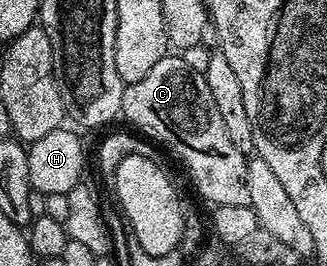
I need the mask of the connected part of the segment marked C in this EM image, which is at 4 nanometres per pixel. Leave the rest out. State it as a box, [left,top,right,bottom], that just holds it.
[121,55,251,206]

